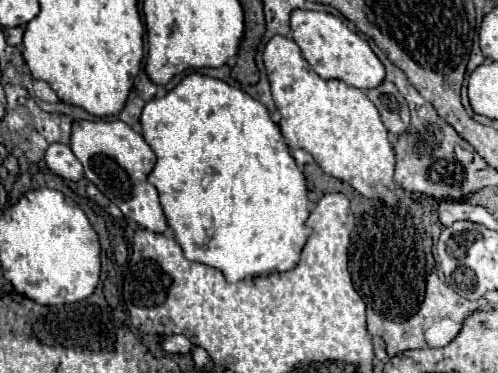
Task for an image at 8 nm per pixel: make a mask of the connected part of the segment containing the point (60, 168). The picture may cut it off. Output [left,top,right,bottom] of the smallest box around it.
[46,143,84,181]

